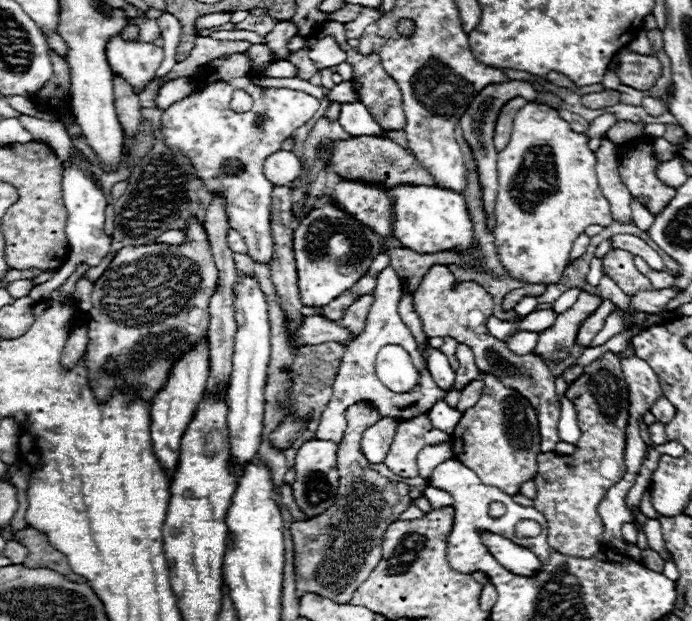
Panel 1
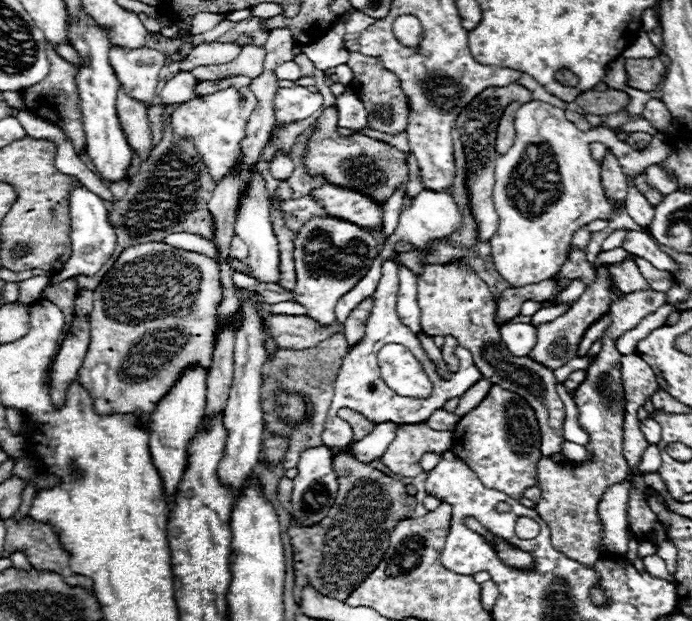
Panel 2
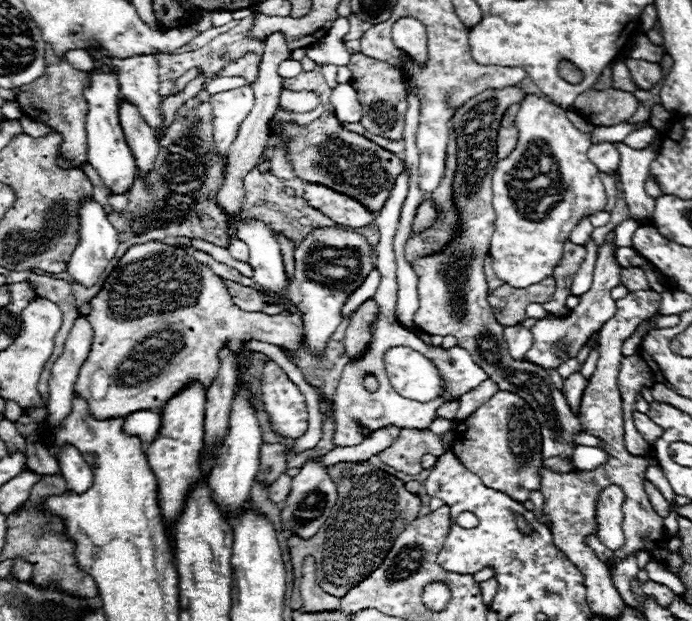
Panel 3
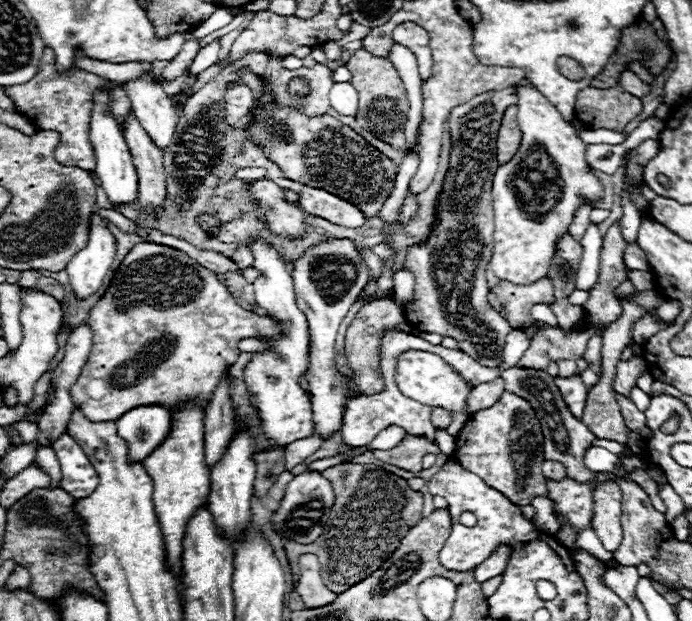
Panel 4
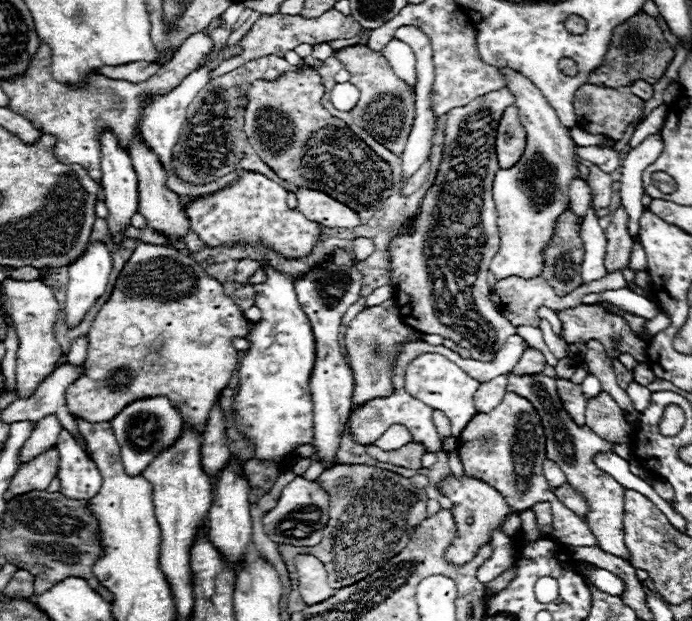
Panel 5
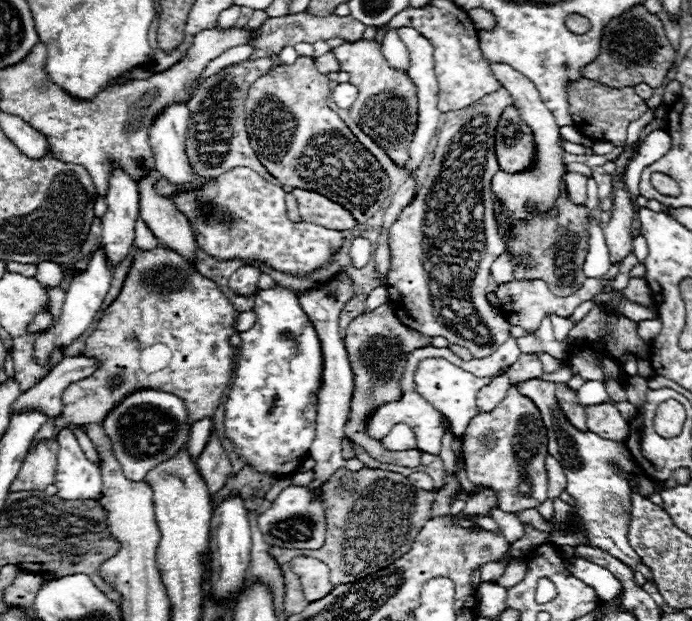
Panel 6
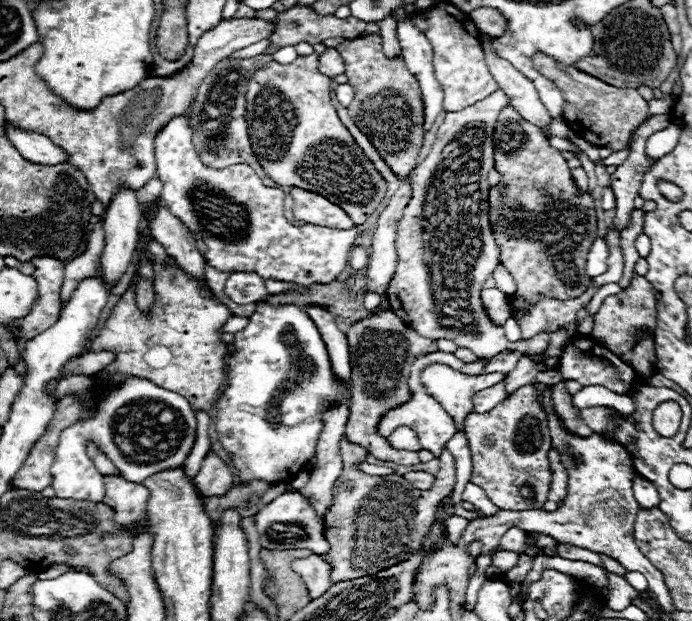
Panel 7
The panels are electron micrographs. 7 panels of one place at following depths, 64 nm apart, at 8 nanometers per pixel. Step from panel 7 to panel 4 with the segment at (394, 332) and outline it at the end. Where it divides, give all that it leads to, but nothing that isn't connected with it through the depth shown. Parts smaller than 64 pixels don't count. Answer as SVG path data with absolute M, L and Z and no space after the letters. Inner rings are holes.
M378 300L364 304L346 332L346 356L348 356L348 366L352 370L356 394L378 394L384 390L384 376L380 372L380 342L386 330L400 330L406 334L414 330L406 322L402 310L394 300ZM407 434L392 450L372 450L372 454L386 464L392 464L392 466L398 466L410 472L420 472L422 456L440 454L440 448L438 444L432 444L426 437Z

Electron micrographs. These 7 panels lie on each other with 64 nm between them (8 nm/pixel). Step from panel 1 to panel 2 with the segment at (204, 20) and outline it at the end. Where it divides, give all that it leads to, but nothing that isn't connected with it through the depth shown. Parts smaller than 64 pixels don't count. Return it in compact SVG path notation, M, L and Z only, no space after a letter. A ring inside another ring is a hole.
M198 12L198 16L192 18L190 22L190 32L192 34L202 34L212 30L214 26L218 26L222 22L222 14L210 14L210 12Z

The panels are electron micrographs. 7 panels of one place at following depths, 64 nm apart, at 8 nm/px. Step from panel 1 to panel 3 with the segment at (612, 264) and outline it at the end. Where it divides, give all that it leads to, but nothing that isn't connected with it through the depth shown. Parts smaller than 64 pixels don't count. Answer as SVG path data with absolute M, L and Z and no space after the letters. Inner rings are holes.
M622 268L620 276L622 276L622 284L624 284L630 292L632 292L632 290L650 288L648 278L646 278L644 270L640 270L640 268Z

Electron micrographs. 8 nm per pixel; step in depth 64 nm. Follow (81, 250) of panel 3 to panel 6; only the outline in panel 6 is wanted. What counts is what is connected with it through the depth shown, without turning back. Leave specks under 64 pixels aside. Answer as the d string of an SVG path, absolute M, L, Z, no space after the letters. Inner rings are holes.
M100 250L100 252L96 252L96 256L90 260L88 270L86 270L86 272L80 272L80 274L74 278L74 282L72 282L72 286L70 286L70 292L66 294L66 302L64 302L64 308L62 308L62 314L60 314L58 322L56 322L54 326L50 326L48 332L42 332L42 334L38 336L38 340L36 340L36 344L34 344L34 358L36 358L40 364L48 362L52 350L56 350L56 348L62 350L64 346L76 342L76 340L86 332L86 328L88 328L88 326L92 324L92 320L96 318L96 314L98 314L98 310L100 310L100 306L102 306L102 302L104 302L104 298L106 298L106 294L108 294L108 290L110 290L110 276L112 276L112 272L110 272L108 260L106 260L106 256L104 256L104 250Z

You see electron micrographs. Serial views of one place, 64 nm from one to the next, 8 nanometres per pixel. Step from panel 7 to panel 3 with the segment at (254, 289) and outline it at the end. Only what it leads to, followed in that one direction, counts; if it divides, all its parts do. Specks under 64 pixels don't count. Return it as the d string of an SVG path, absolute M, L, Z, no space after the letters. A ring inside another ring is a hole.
M234 238L234 240L232 240L232 244L230 244L228 252L230 252L236 260L240 260L240 262L248 262L248 260L250 260L248 246L246 246L242 240L238 240L238 238Z

